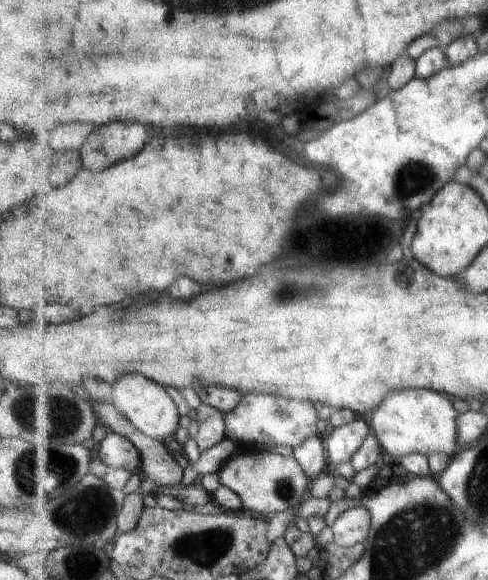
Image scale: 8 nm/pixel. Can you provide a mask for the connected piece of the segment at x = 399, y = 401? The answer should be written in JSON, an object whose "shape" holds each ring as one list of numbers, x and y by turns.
{"shape":[[407,389,407,391,393,391,381,403,381,407,367,419,372,434,379,439,382,447,391,455,400,458,420,453,421,455,435,455,448,453,453,457,461,451,459,448,459,417,461,414,453,407,451,397,429,391,429,389]]}

